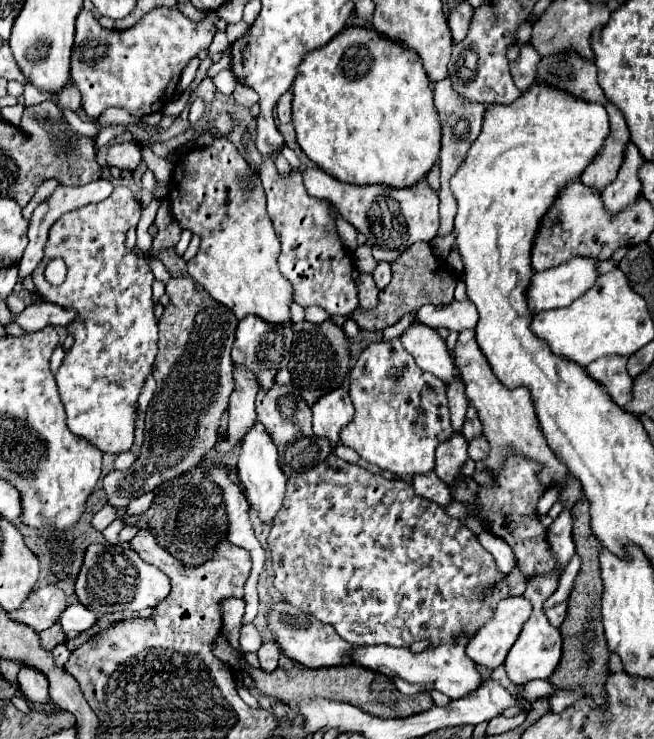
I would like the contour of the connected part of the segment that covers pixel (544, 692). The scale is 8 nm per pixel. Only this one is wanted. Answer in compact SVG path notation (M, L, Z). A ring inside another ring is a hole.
M530 680L530 684L524 686L524 692L522 692L522 698L526 698L528 702L534 702L542 696L552 696L556 692L554 686L548 684L548 680Z

